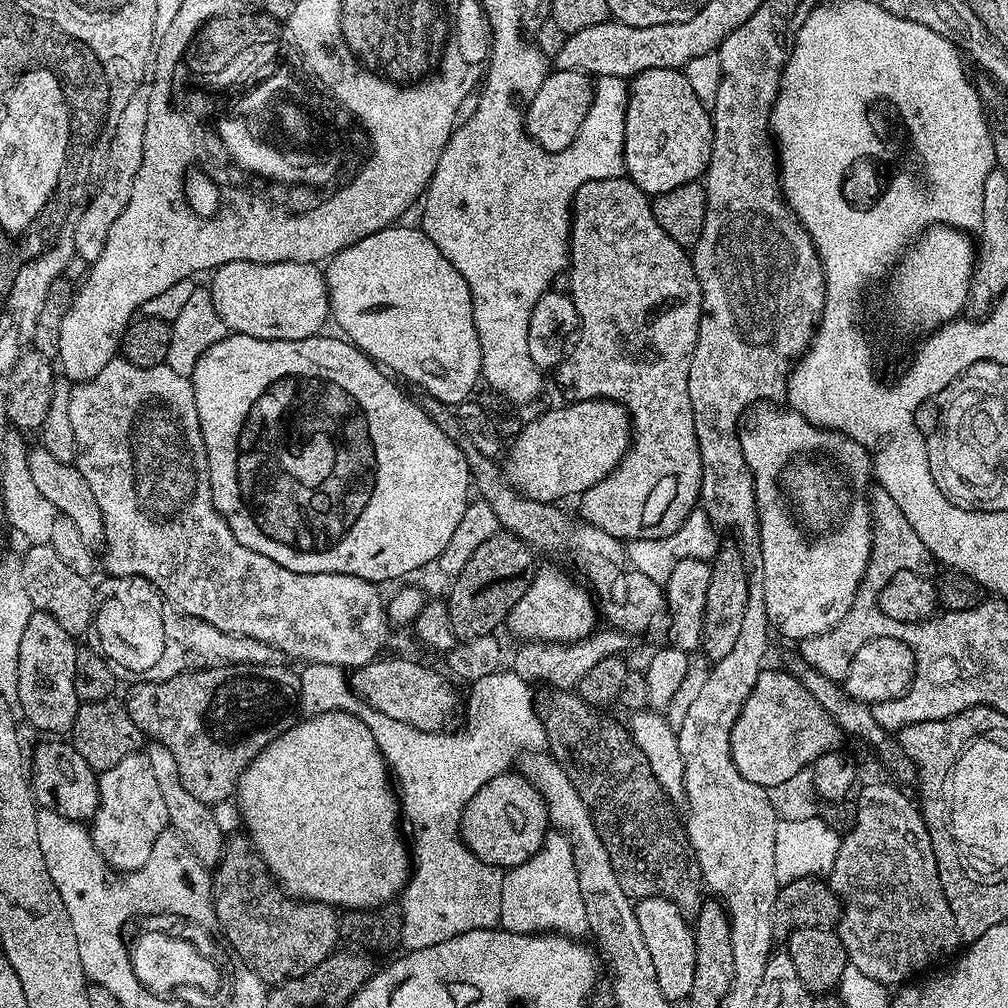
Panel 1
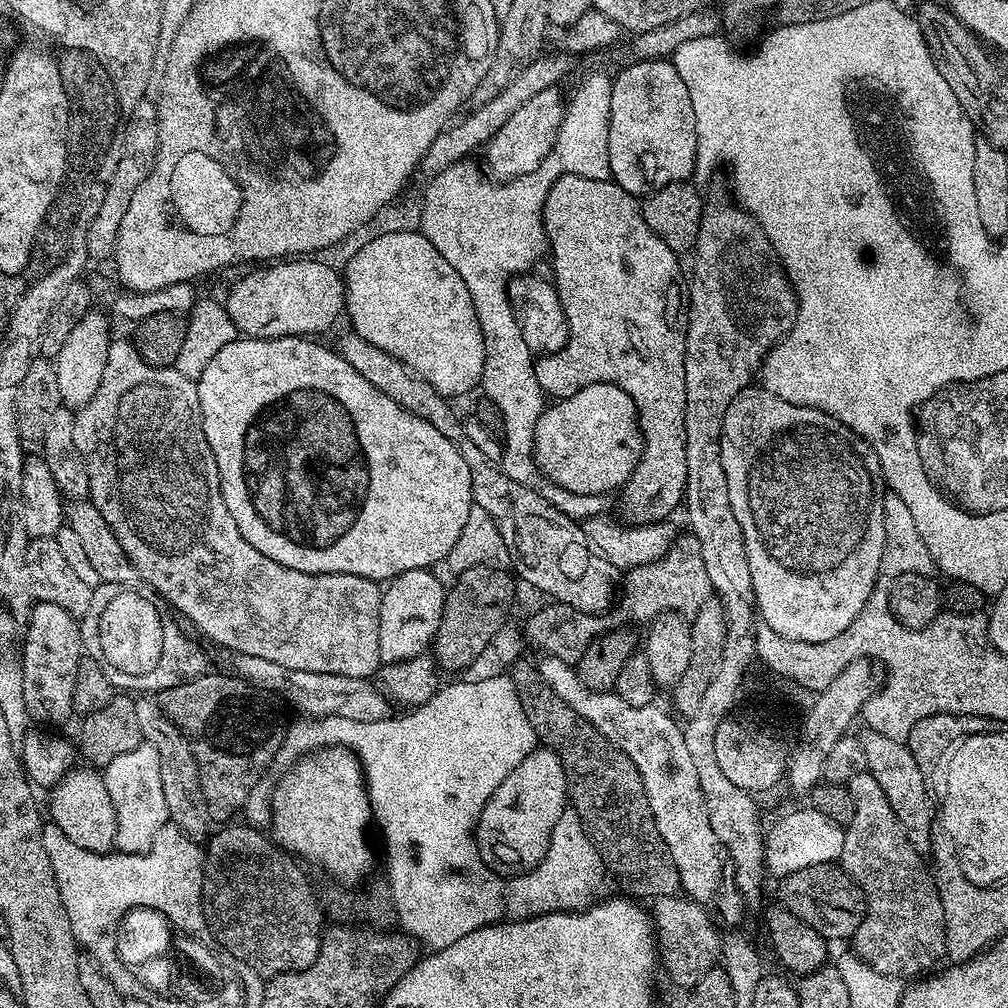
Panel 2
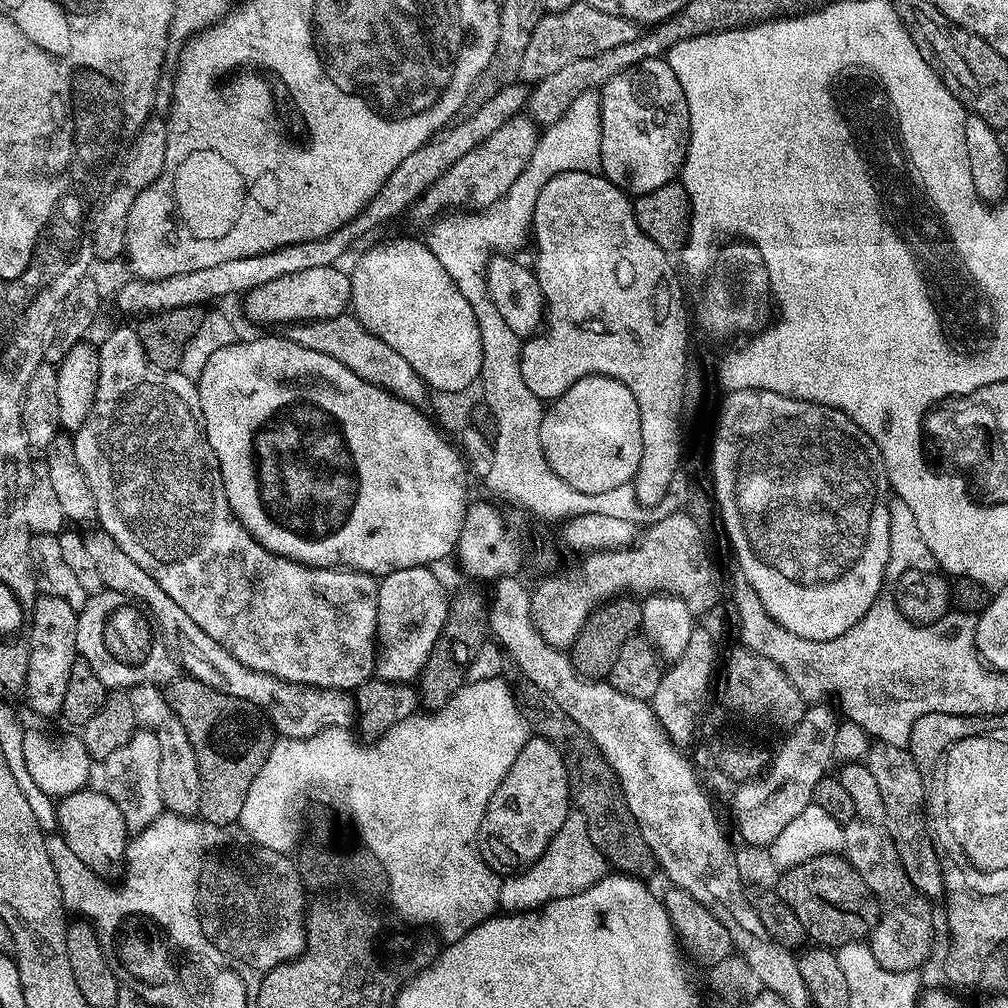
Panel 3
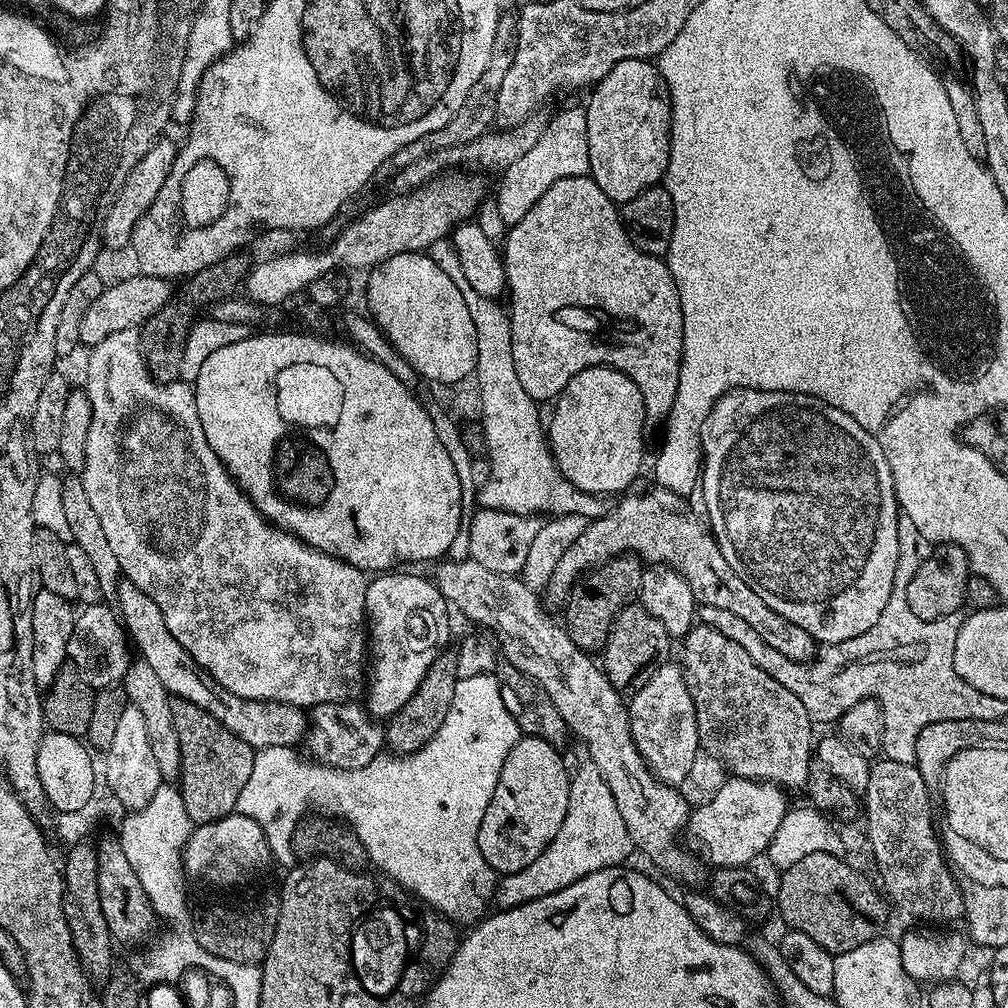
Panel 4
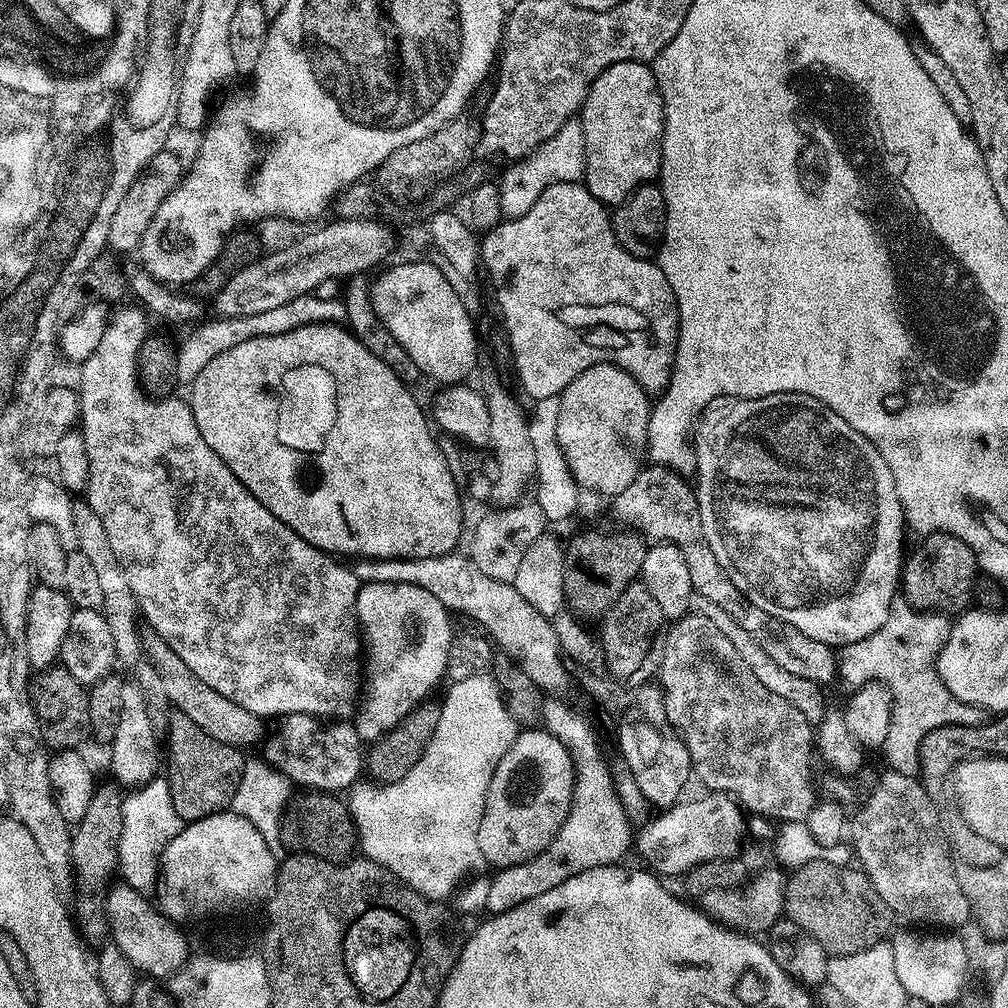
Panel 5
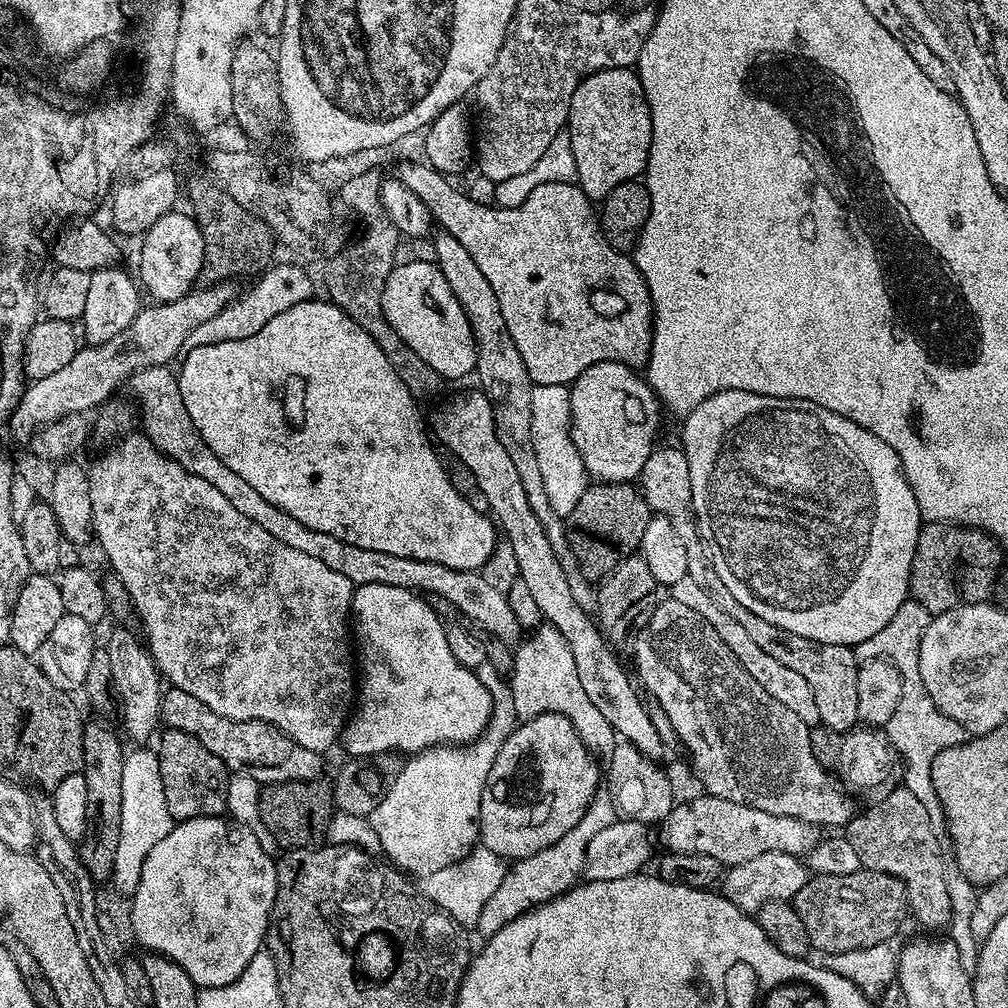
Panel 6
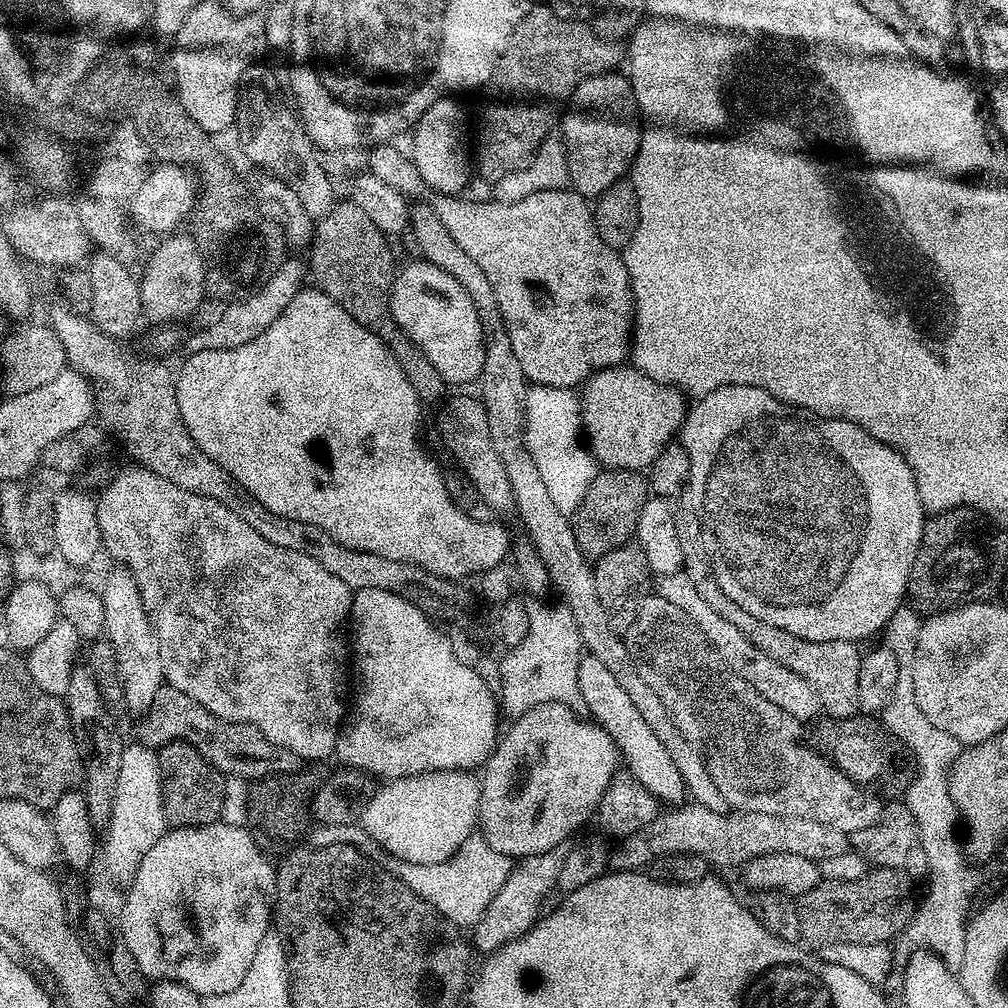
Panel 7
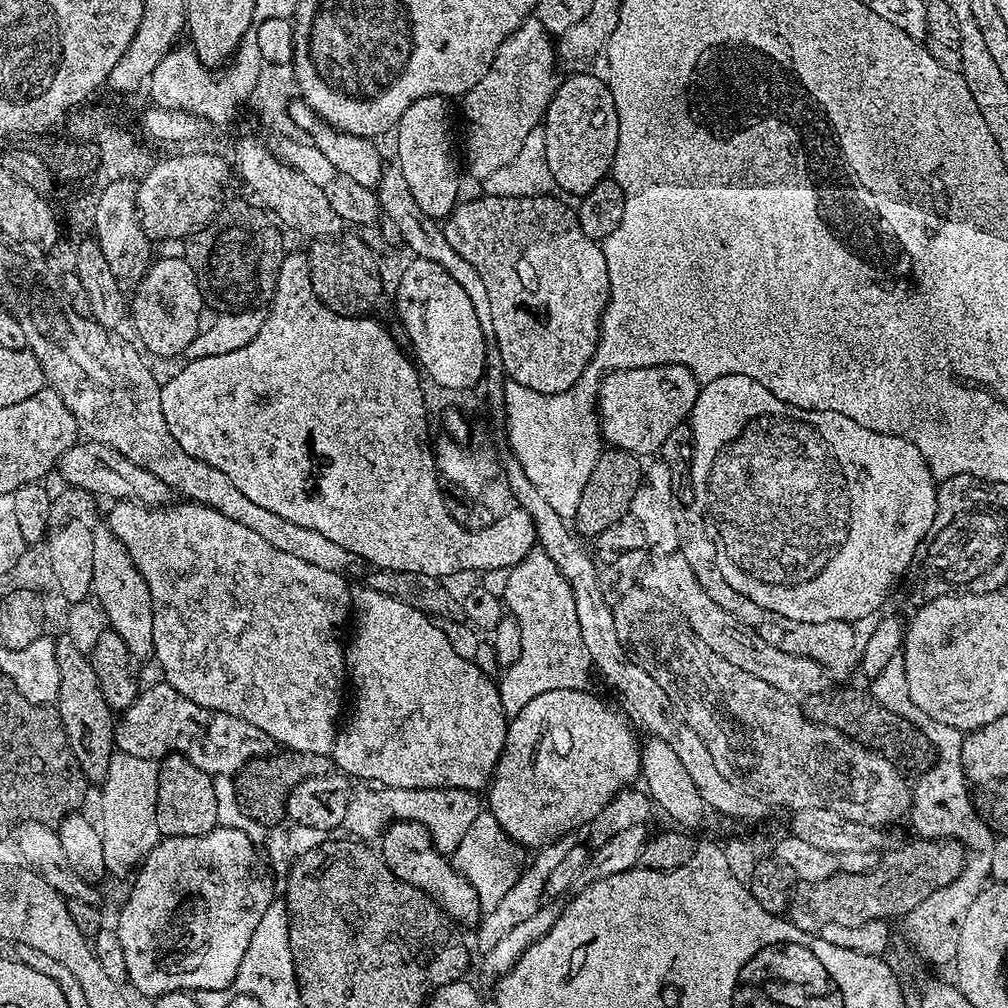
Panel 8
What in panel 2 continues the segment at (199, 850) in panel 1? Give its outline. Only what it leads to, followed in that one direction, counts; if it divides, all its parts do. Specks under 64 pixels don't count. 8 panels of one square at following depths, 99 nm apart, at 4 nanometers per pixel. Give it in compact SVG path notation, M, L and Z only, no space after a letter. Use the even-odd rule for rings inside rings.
M137 699L134 714L138 714L138 726L143 743L154 746L154 751L158 754L158 771L162 774L162 794L166 798L169 821L175 824L185 837L200 835L203 837L209 831L210 817L208 809L204 807L200 775L194 762L194 754L186 738L178 730L178 726L174 726L174 722L166 718L166 714L155 699Z

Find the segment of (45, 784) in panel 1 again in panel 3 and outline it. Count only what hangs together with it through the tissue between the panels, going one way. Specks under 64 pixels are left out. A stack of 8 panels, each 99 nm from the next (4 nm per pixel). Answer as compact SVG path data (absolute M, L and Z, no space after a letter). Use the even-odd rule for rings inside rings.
M103 790L92 791L75 792L70 796L63 797L56 809L56 823L59 835L63 836L66 846L70 846L74 858L78 858L78 862L82 862L101 880L112 882L115 881L112 880L115 876L120 878L125 875L130 830L126 826L126 818L122 818L122 810L118 810L118 806L114 806L114 802L109 798L108 793Z

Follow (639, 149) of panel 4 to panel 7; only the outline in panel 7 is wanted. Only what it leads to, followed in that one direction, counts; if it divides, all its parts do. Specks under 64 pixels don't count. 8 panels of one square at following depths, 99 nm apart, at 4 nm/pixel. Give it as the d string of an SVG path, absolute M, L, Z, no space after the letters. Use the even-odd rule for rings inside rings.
M613 70L600 76L587 76L572 92L572 99L568 101L562 116L562 128L563 124L565 140L563 143L568 150L568 178L571 187L581 196L598 197L610 186L614 186L614 182L629 175L640 149L642 121L639 112L636 111L636 99L627 75Z

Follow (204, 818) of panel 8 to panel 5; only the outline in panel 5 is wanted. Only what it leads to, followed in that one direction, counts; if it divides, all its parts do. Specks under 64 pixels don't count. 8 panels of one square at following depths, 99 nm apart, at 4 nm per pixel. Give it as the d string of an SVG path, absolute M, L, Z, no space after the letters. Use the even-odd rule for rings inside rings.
M175 710L169 711L166 716L166 725L168 724L168 748L166 744L166 760L168 756L168 799L170 801L171 811L180 819L180 822L191 822L201 820L207 816L213 816L219 812L225 811L231 805L235 790L238 789L240 776L243 773L244 756L239 747L231 744L223 744L214 738L210 738L186 714Z

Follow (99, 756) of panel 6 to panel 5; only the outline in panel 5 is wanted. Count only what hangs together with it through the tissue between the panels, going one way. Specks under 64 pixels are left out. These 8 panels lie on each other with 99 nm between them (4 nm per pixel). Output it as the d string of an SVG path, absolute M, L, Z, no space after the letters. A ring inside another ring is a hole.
M97 783L94 794L90 798L90 806L86 806L86 814L82 814L80 823L75 825L72 834L72 866L74 869L74 881L76 880L80 890L80 920L78 916L78 931L85 941L103 941L109 935L108 910L106 901L108 892L118 876L120 866L120 839L122 838L122 806L125 793L115 783Z

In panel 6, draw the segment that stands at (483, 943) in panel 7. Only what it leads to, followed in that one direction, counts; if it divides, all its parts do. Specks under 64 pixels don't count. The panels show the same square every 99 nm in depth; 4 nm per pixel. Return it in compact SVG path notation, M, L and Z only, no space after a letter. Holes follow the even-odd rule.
M608 790L597 792L596 797L590 802L586 814L570 830L570 834L562 834L554 846L546 846L546 850L538 850L538 854L530 854L530 858L522 858L515 861L509 867L506 878L502 878L501 884L494 895L487 900L486 906L482 906L482 915L478 917L475 931L481 932L481 937L487 938L498 934L502 926L514 922L522 914L526 914L531 908L537 908L539 904L550 902L558 898L563 892L569 892L576 887L584 873L586 862L586 850L590 846L590 840L598 830L610 826L618 819L615 804L612 803L612 793Z

